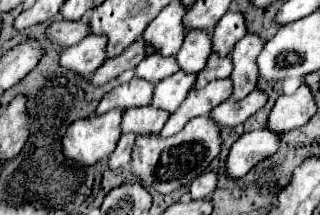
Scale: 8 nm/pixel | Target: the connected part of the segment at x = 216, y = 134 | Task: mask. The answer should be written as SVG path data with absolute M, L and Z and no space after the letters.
M194 117L186 127L162 139L158 133L138 135L132 151L132 173L142 181L146 189L154 189L158 193L172 193L182 185L188 185L192 179L202 175L212 159L220 153L220 125L210 117Z

